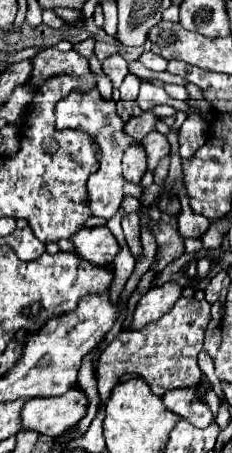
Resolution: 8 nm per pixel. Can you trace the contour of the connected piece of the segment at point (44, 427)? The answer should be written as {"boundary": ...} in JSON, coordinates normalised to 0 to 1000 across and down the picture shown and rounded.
{"boundary":[[[310,854],[267,876],[129,881],[86,912],[95,951],[147,951],[190,965],[250,965],[371,916],[371,898],[371,868],[353,859],[336,863],[336,854]]]}

